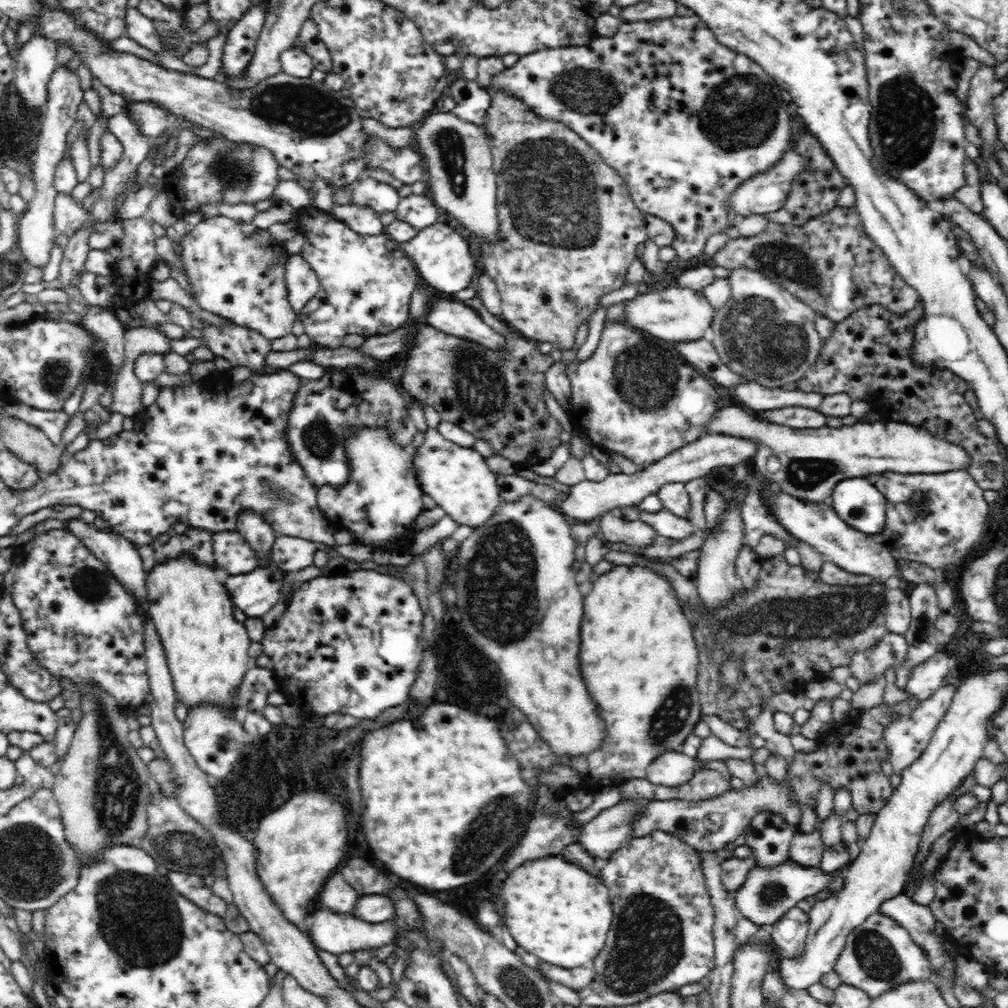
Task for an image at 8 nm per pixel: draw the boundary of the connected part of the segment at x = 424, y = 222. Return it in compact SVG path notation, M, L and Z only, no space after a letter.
M411 193L399 200L395 218L407 222L412 228L419 231L430 224L436 224L440 214L438 206L435 205L428 193L424 195Z

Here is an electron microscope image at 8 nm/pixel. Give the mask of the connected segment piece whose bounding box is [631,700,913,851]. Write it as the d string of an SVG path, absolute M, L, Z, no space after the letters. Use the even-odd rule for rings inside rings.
M902 700L894 706L882 702L876 704L875 707L864 708L862 712L848 711L847 716L840 716L840 720L833 719L828 732L824 732L822 736L812 740L812 744L808 744L808 748L796 748L795 752L792 752L792 760L788 760L784 780L776 782L772 776L766 774L760 775L760 782L756 782L754 786L744 784L744 788L732 788L732 790L723 792L720 796L710 797L708 800L694 801L678 798L654 800L646 806L644 814L638 816L631 836L641 837L654 831L664 831L680 837L686 844L698 851L700 849L717 851L744 833L752 817L759 812L778 813L790 825L798 825L800 820L804 820L804 812L816 812L816 808L820 808L820 792L828 792L828 796L836 796L836 792L848 792L848 800L852 800L852 807L860 815L877 814L888 802L889 796L892 796L893 788L896 788L896 784L892 784L892 780L888 778L888 772L884 772L884 764L888 764L891 759L890 747L884 741L886 740L886 730L888 726L895 724L903 716L910 716L912 711L906 700ZM844 724L852 724L852 730L848 734L842 732Z

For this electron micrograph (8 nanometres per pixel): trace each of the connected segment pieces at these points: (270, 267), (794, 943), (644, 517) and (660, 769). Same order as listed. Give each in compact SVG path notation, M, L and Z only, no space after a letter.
M223 214L202 217L182 238L181 262L189 293L198 306L222 318L230 319L238 326L251 328L271 341L292 333L292 324L298 315L295 314L287 296L285 281L285 268L289 259L287 249L272 246L270 240L274 238L267 229L259 228L253 222L239 221Z
M792 908L782 915L776 925L772 925L772 939L783 958L796 958L804 952L804 942L808 933L808 914Z
M665 508L660 509L657 513L648 513L639 511L639 520L650 524L655 532L662 537L680 540L694 535L696 529L689 520L681 519L672 514Z
M681 752L661 753L653 758L647 768L647 779L652 784L662 784L670 789L688 782L694 774L694 758Z

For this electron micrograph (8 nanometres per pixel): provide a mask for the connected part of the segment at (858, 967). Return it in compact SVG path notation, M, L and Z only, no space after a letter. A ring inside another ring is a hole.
M875 912L848 936L846 947L838 958L833 971L844 984L868 993L872 999L883 992L908 982L928 982L934 979L930 957L920 945L912 941L911 934L898 921Z

